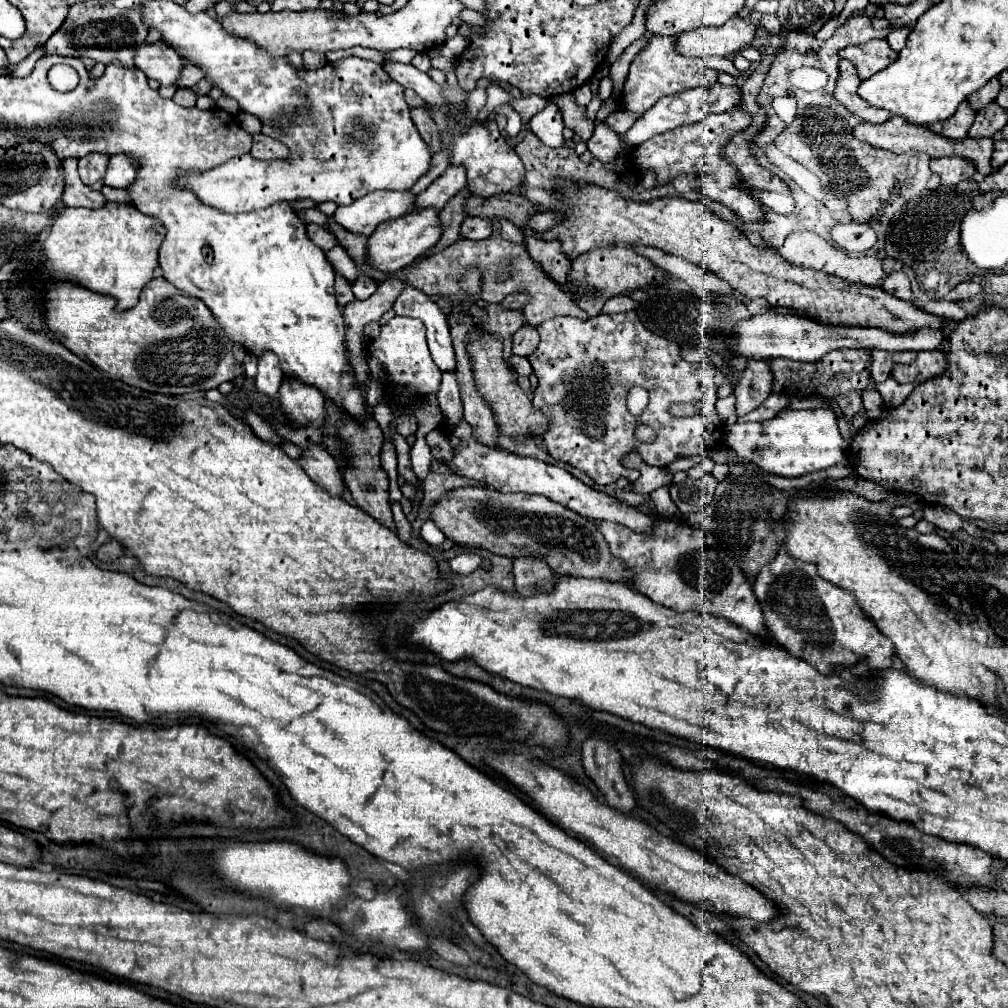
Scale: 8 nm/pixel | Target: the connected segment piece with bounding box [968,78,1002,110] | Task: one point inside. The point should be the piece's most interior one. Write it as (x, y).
(986, 94)

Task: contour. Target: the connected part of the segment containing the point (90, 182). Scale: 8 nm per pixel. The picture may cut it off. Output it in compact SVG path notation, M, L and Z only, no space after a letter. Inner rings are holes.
M90 152L88 156L80 158L78 160L78 172L80 172L82 182L86 186L90 186L92 190L102 190L108 160L110 160L110 156L102 154L102 152Z

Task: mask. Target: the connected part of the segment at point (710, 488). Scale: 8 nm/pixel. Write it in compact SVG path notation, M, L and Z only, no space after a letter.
M710 474L702 476L700 480L694 478L686 478L680 484L670 484L670 496L672 502L678 506L678 510L684 516L696 514L700 512L704 506L708 506L714 498L714 490L716 490L716 478Z

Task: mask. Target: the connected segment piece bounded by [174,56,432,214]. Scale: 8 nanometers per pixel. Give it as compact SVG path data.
M358 56L342 58L318 70L306 70L306 72L300 70L300 76L308 84L308 98L312 104L310 120L304 122L302 118L294 118L292 122L288 122L288 128L284 126L284 130L264 126L266 134L274 134L274 138L282 140L288 148L292 148L292 156L288 160L266 162L266 160L256 160L252 156L236 156L204 172L180 172L174 178L174 186L192 190L202 204L208 204L210 208L228 214L252 212L268 208L280 200L298 200L298 198L310 198L316 204L330 200L336 202L338 206L344 206L352 204L356 198L374 190L412 188L414 182L430 170L432 152L428 144L424 144L424 140L420 138L410 118L408 104L404 100L404 86L400 86L390 78L380 80L380 74L386 74L380 64L374 64Z

